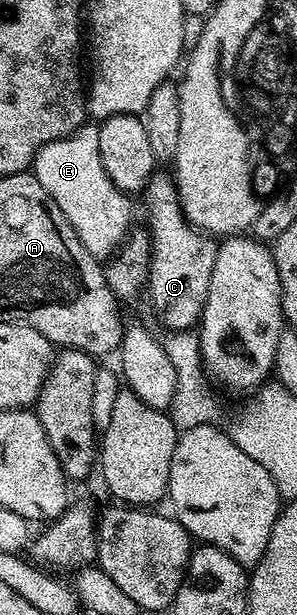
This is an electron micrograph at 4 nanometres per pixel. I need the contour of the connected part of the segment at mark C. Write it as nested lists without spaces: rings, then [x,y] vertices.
[[[172,175],[150,176],[149,183],[143,189],[144,196],[145,212],[149,215],[147,231],[152,241],[147,277],[149,300],[153,303],[154,314],[169,330],[183,332],[192,329],[201,319],[207,286],[211,286],[211,270],[215,270],[218,241],[186,220]]]

